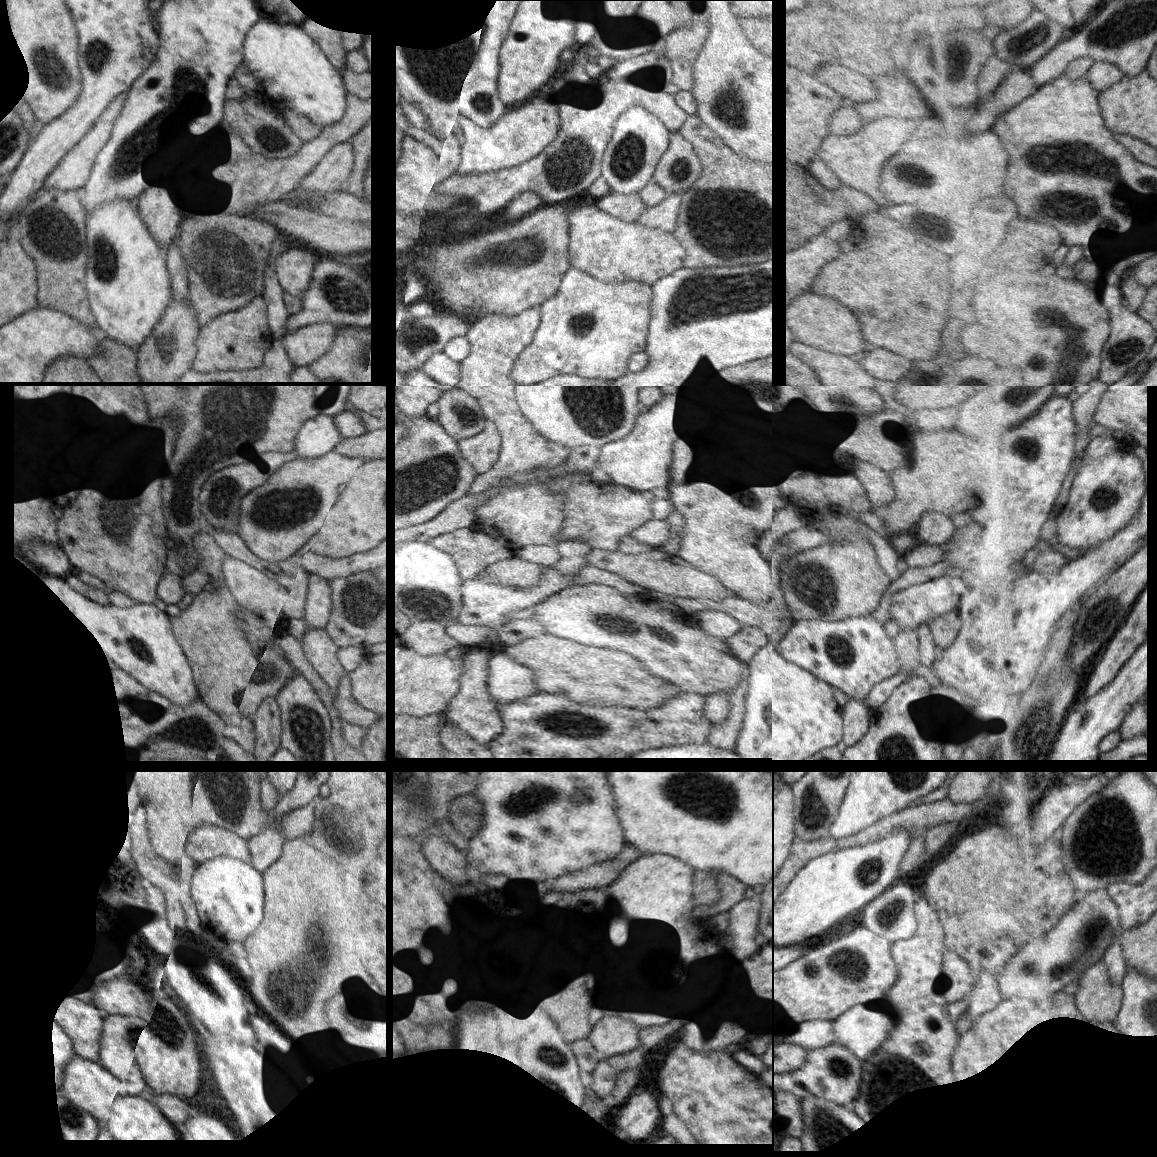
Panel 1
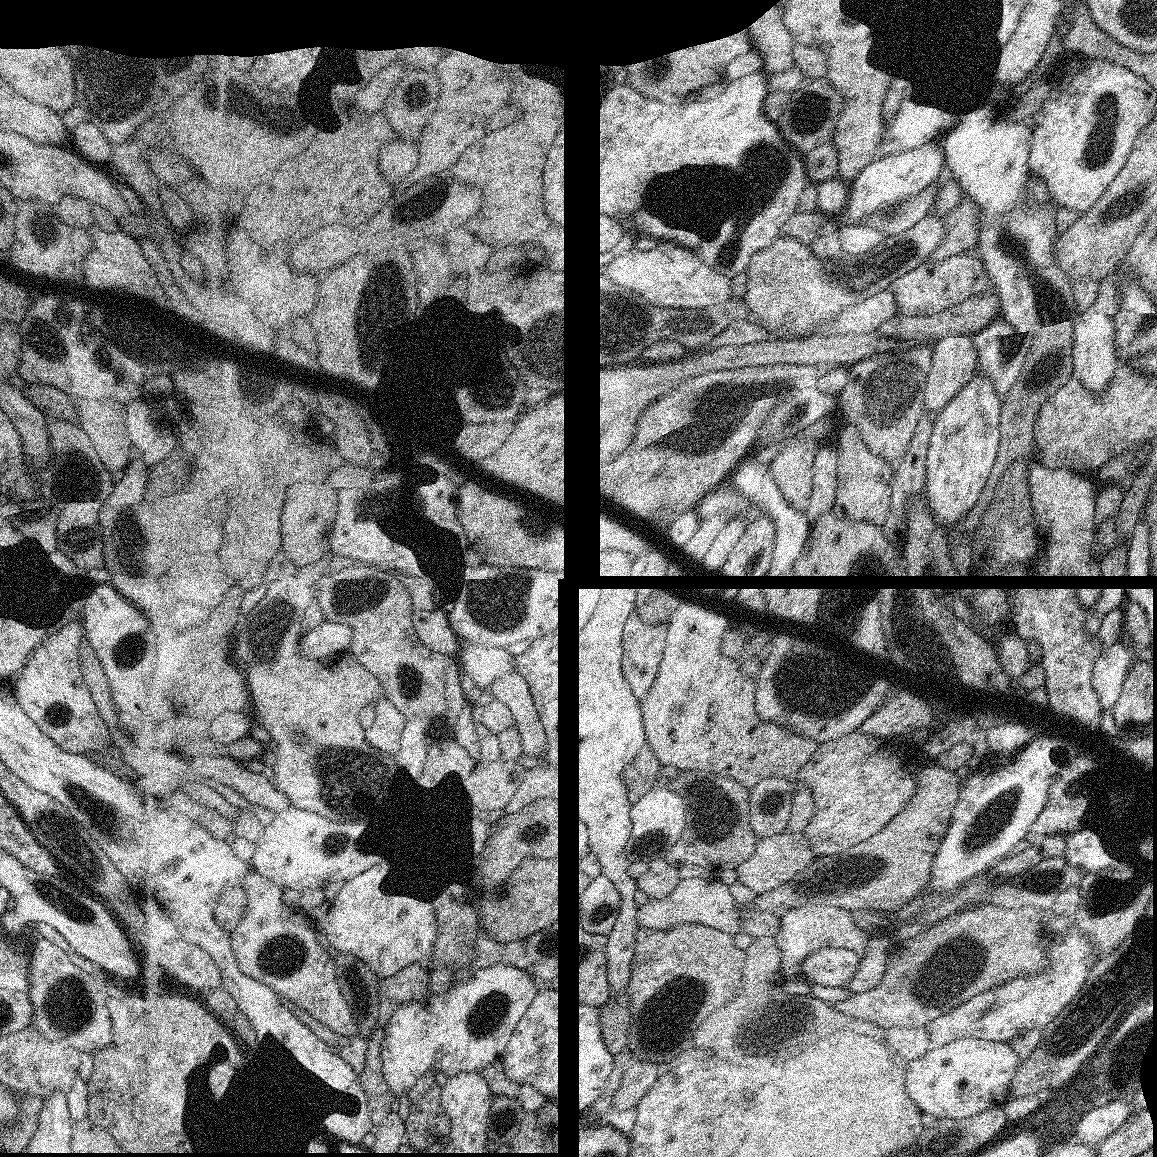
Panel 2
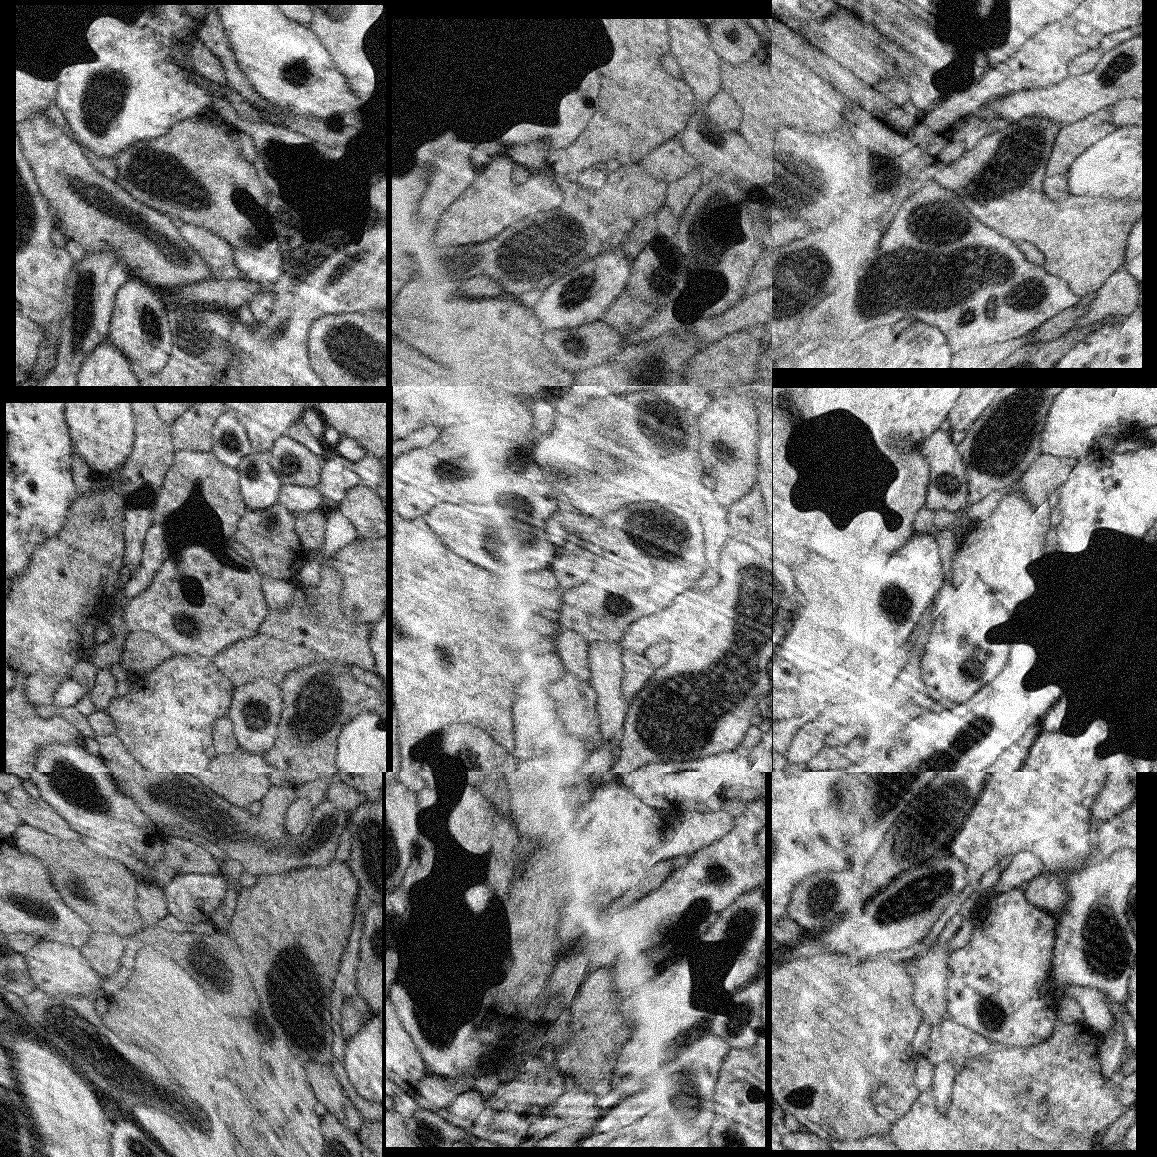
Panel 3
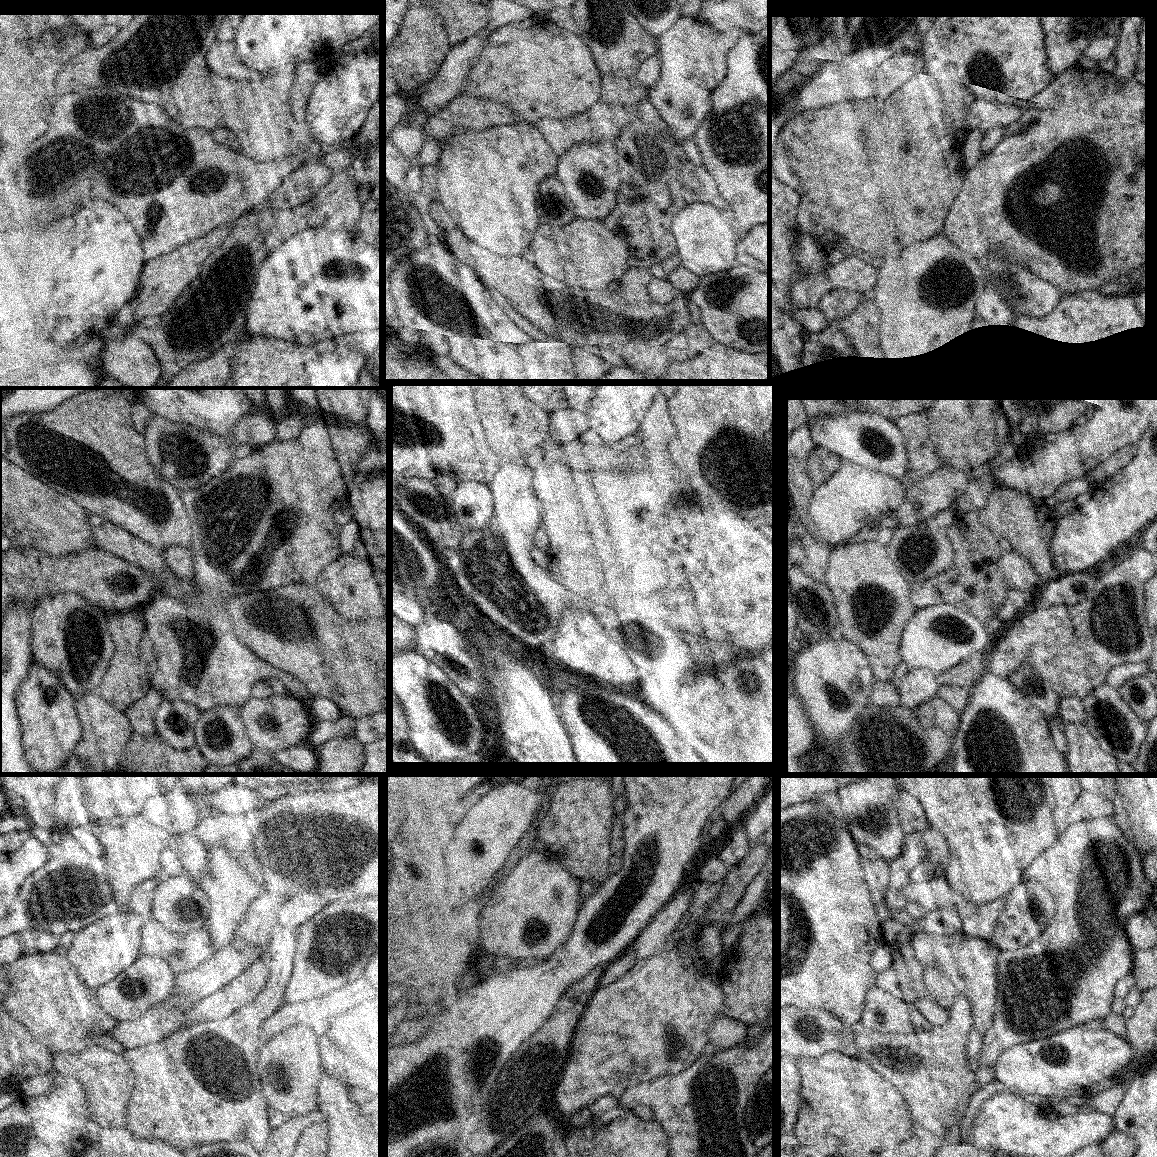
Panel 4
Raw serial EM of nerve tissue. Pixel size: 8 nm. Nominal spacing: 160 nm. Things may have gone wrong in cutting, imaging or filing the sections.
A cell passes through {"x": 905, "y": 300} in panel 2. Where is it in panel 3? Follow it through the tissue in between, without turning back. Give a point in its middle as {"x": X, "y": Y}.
{"x": 220, "y": 259}

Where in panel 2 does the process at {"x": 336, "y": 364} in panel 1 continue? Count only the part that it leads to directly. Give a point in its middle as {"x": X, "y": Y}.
{"x": 719, "y": 500}

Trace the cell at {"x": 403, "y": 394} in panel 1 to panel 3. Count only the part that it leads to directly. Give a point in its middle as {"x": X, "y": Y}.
{"x": 337, "y": 475}

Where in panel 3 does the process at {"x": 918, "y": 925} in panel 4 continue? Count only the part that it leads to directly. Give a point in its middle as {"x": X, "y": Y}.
{"x": 648, "y": 554}

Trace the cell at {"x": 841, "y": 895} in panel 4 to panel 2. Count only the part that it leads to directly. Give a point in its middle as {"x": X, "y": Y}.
{"x": 596, "y": 726}

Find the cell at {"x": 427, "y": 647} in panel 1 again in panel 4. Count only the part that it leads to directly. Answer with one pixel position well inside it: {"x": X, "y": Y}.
{"x": 612, "y": 327}

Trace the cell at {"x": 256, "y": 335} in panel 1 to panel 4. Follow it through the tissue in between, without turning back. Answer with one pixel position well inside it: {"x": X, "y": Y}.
{"x": 141, "y": 714}

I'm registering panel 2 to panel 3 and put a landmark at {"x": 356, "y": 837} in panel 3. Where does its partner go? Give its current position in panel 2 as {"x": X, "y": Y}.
{"x": 633, "y": 897}

